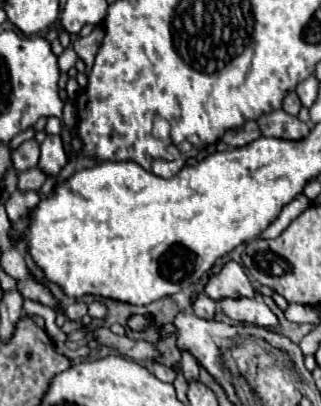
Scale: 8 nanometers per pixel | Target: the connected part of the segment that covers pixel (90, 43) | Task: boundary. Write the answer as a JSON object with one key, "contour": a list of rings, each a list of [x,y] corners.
{"contour":[[[94,26],[94,30],[92,30],[90,36],[86,36],[86,38],[78,38],[78,40],[74,42],[74,50],[76,50],[76,54],[86,62],[87,76],[92,69],[92,64],[94,64],[94,56],[96,56],[96,52],[98,52],[98,48],[100,48],[102,38],[104,38],[104,30],[102,30],[102,26]]]}

